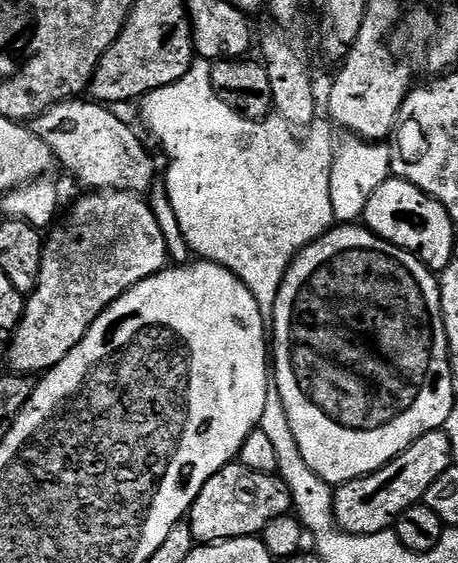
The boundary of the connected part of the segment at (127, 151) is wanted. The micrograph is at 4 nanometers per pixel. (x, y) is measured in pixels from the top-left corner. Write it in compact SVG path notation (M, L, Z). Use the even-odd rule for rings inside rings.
M94 100L56 102L30 123L29 129L51 149L59 162L87 192L128 190L140 196L150 191L155 179L155 162L143 142L114 114L114 109Z

